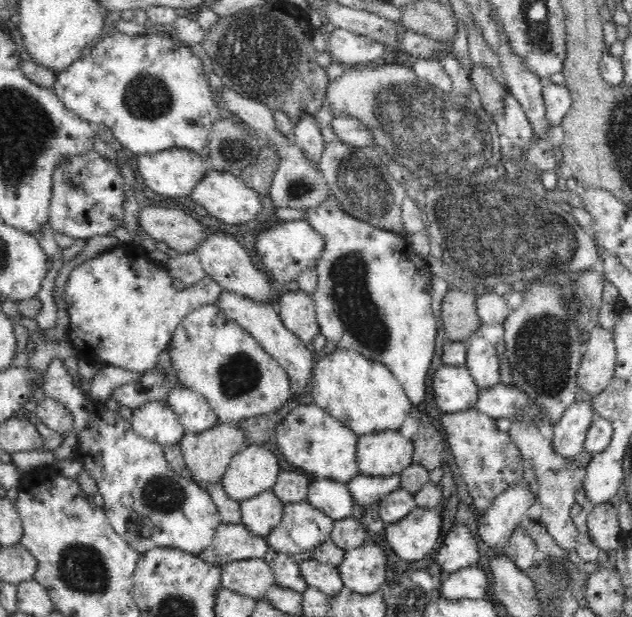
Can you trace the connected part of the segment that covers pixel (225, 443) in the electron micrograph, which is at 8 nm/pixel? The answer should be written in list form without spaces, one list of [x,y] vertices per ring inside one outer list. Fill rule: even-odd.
[[[217,424],[211,430],[202,433],[186,433],[180,444],[185,465],[192,473],[191,478],[197,483],[216,484],[221,482],[234,455],[248,446],[248,439],[246,433],[238,428],[237,424],[234,426]]]

